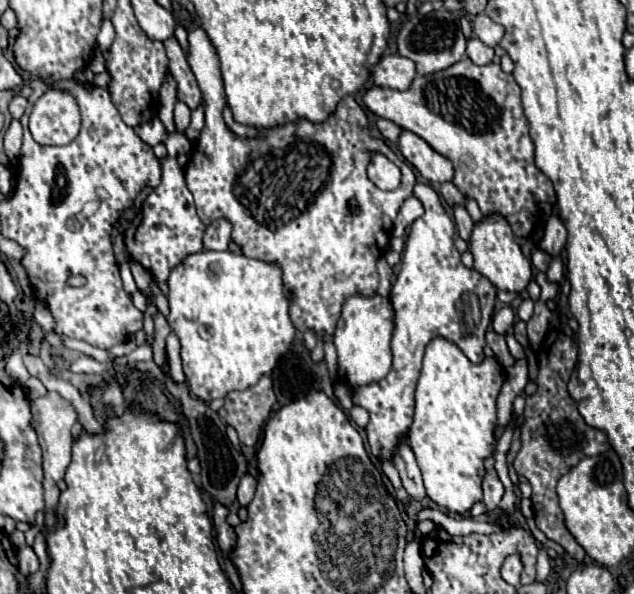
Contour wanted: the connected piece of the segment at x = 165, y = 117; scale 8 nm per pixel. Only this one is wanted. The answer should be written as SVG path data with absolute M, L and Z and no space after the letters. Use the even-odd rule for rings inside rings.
M168 74L164 78L164 84L162 84L162 90L160 90L160 120L164 124L164 128L168 132L176 132L176 126L174 126L174 104L178 102L176 98L176 82L174 78Z

